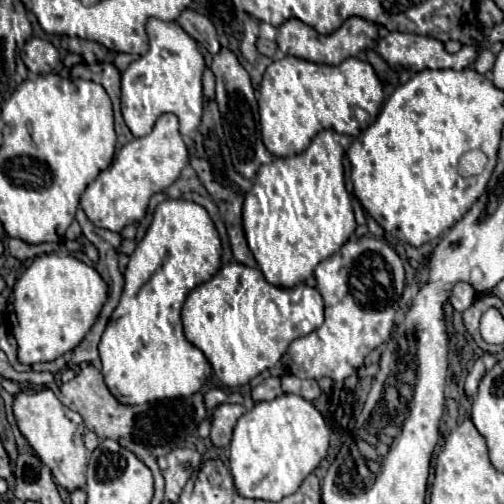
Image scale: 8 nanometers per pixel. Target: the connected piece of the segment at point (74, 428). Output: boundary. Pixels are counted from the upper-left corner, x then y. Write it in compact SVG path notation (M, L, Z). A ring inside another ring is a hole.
M39 389L37 393L19 391L13 395L13 415L19 431L39 455L39 459L51 469L55 481L65 489L77 489L85 485L87 451L83 447L83 419L79 413L63 407L51 389Z

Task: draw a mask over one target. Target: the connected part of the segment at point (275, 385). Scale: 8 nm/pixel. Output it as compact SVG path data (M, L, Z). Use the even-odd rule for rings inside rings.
M267 377L261 385L253 387L251 395L255 401L267 401L267 399L275 399L279 397L283 391L281 391L281 379L279 377Z

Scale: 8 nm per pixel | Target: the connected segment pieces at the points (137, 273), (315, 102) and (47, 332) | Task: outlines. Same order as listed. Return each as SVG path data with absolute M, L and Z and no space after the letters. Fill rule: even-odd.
M183 199L159 203L143 241L129 257L121 301L99 343L101 373L119 403L145 405L201 389L211 369L205 355L183 337L181 305L193 287L211 279L220 267L221 241L207 211Z
M283 57L273 61L261 81L259 89L259 121L261 137L269 153L275 157L287 157L301 153L309 147L311 139L323 129L335 129L337 133L357 137L367 125L371 125L383 105L383 87L373 67L359 57L349 57L341 65L331 67L323 63L311 63L299 57ZM355 107L369 113L365 123L359 123L353 115Z
M39 255L17 279L9 297L9 309L19 323L11 325L11 333L19 345L19 363L33 365L53 361L77 347L95 323L105 301L107 285L95 267L71 255Z

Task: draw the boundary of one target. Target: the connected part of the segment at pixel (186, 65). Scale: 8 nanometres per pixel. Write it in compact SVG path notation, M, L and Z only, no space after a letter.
M147 19L149 51L129 65L121 75L121 113L135 137L151 133L155 121L163 113L179 117L181 135L189 135L201 123L203 113L203 87L201 75L205 59L195 39L191 39L179 25L161 19Z

